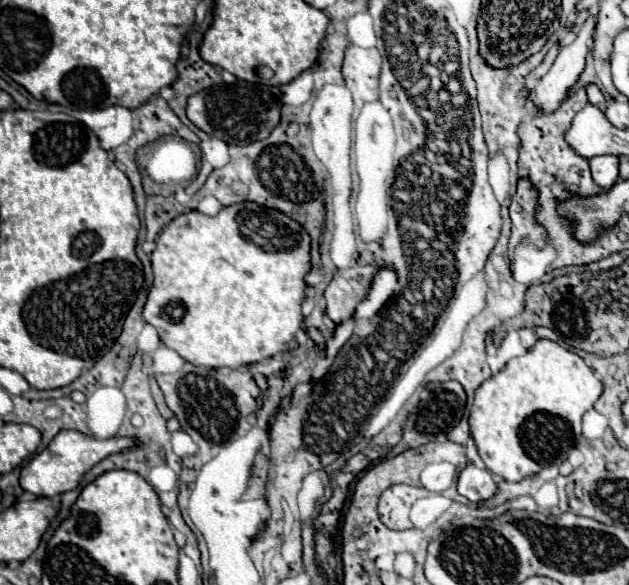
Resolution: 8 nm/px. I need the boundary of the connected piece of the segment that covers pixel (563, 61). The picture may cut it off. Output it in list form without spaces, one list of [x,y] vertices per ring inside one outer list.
[[[588,18],[584,22],[578,38],[570,46],[564,46],[560,50],[560,54],[554,60],[548,74],[542,76],[534,84],[534,104],[542,112],[546,112],[546,114],[554,112],[568,98],[572,84],[578,80],[578,76],[584,70],[586,54],[592,46],[594,28],[596,28],[596,20]]]

